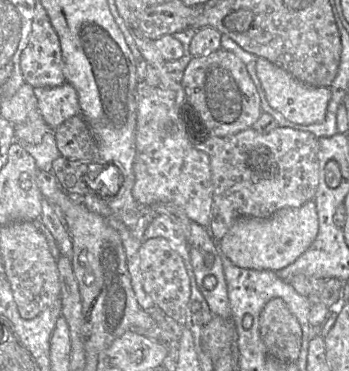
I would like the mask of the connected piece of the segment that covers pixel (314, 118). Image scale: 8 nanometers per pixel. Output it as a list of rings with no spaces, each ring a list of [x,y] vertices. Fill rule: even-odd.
[[[258,58],[256,72],[269,105],[288,121],[299,125],[310,125],[321,123],[324,120],[331,99],[330,88],[303,84],[283,68],[265,58]]]

